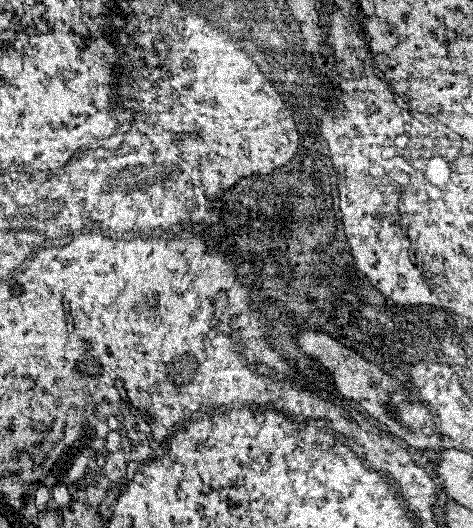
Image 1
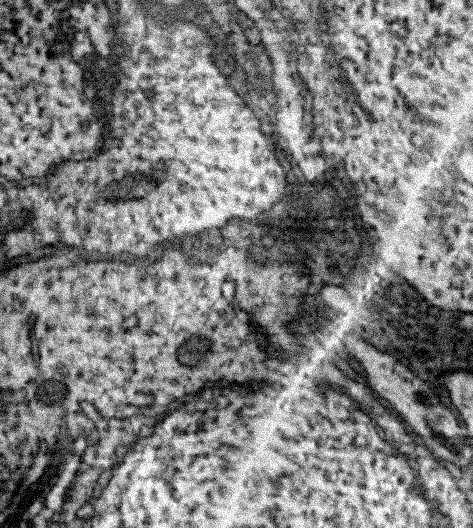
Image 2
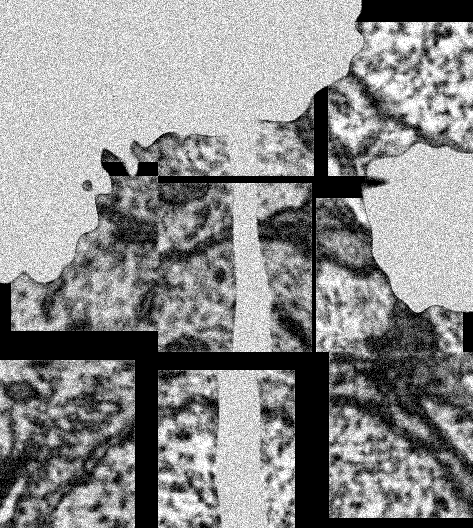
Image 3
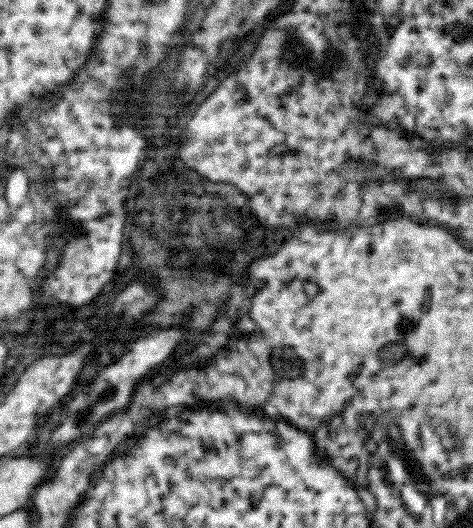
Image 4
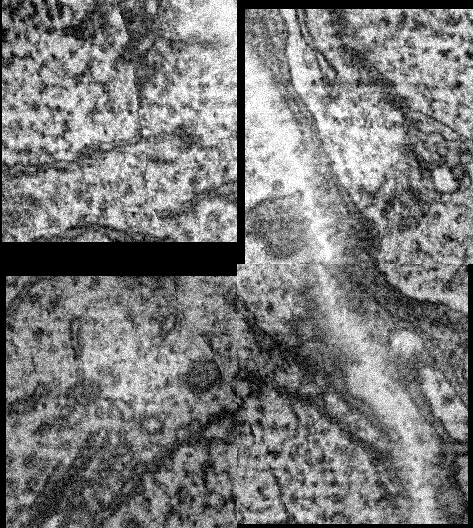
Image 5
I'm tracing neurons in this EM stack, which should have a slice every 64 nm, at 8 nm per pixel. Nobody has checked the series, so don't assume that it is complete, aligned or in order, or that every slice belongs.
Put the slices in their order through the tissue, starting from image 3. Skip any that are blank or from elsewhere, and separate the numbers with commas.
3, 5, 2, 1, 4

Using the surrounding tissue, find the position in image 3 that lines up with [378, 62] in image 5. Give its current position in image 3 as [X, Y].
[396, 90]

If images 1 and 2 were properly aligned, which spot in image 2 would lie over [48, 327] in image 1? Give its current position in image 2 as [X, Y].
[10, 352]

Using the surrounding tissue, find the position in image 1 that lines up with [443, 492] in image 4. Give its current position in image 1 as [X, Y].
[37, 486]

